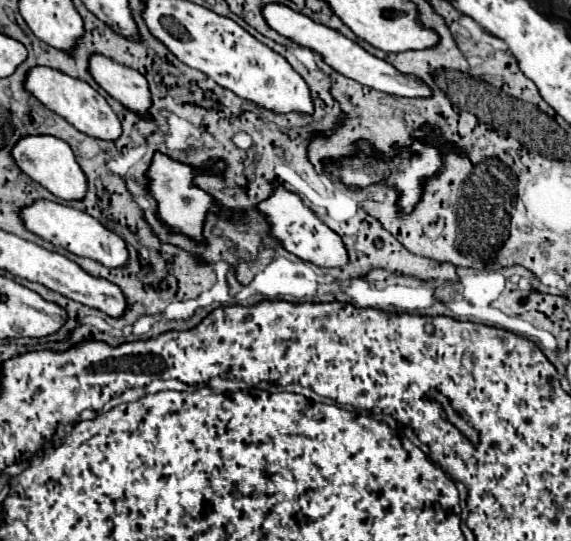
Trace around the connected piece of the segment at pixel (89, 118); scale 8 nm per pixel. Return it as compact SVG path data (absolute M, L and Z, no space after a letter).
M34 67L28 73L26 79L26 89L40 101L44 103L48 109L52 109L54 113L58 113L60 117L64 117L70 125L74 125L78 131L102 139L102 141L116 141L122 135L122 125L118 115L112 111L112 107L106 103L106 99L92 89L88 83L68 77L56 69L50 67Z

